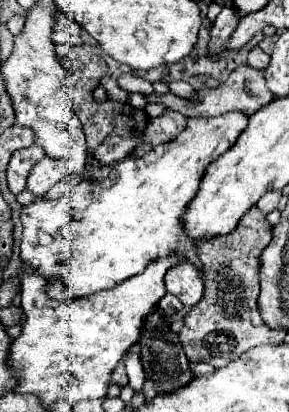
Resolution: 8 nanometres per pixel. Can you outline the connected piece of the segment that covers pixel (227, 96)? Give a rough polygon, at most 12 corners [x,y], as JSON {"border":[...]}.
{"border":[[232,71],[216,89],[196,89],[198,103],[174,93],[144,95],[184,117],[252,115],[272,101],[264,71]]}

